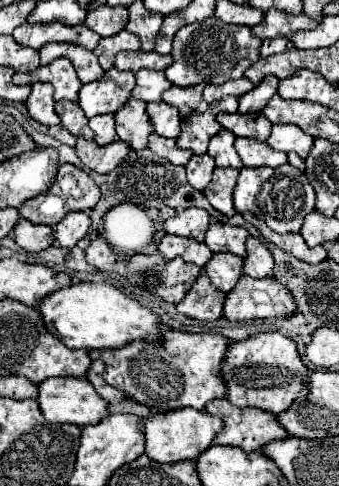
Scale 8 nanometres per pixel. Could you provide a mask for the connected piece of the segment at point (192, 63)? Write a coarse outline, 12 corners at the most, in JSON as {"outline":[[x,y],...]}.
{"outline":[[210,17],[176,33],[178,87],[240,79],[260,59],[250,27]]}

